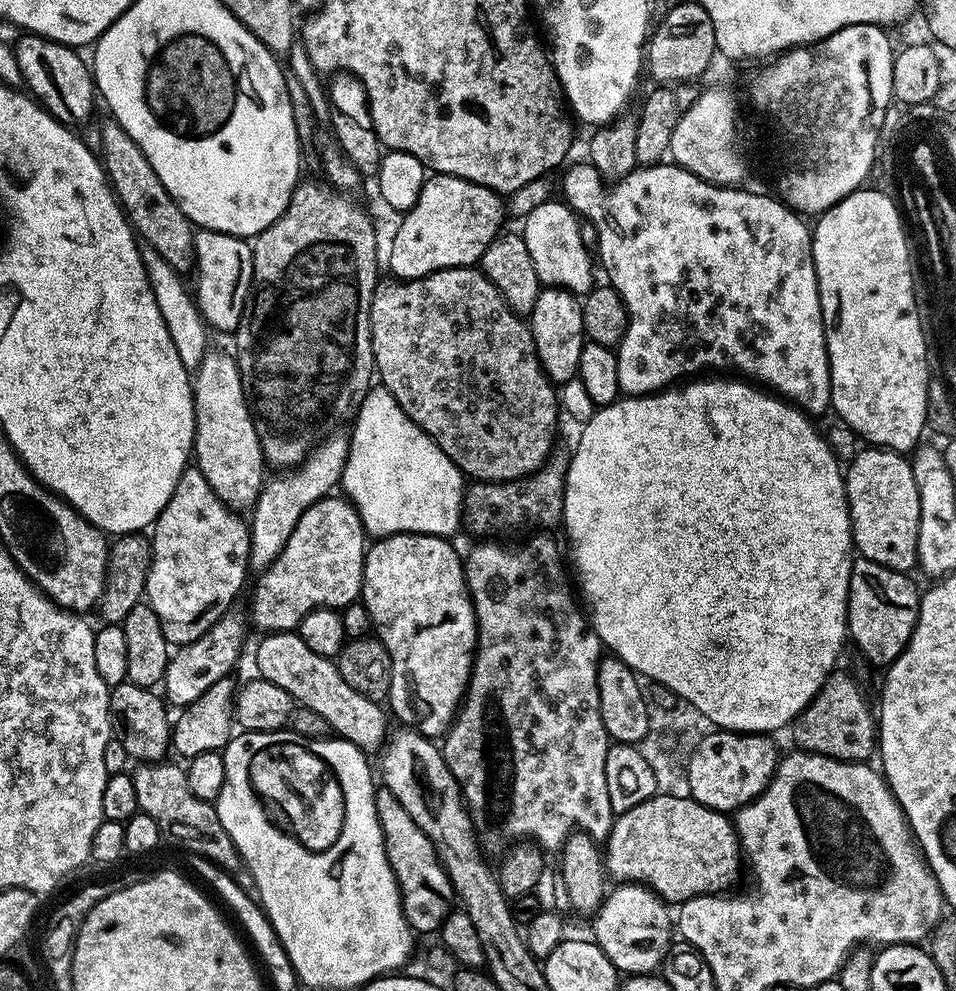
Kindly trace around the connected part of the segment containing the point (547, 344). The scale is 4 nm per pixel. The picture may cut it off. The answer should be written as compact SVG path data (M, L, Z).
M543 287L530 314L530 327L536 352L540 355L540 364L549 380L559 386L573 379L578 373L578 358L582 358L586 343L581 297L565 288Z

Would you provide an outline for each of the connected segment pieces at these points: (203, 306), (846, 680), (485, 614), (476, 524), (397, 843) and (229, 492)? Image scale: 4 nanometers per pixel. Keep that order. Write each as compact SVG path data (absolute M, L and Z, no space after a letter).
M199 229L195 234L196 263L194 277L196 276L196 290L194 286L195 305L199 308L204 323L209 329L217 328L220 332L235 333L240 325L246 302L250 298L253 276L253 256L251 245L243 238L228 235L225 232Z
M833 670L824 679L818 694L814 694L811 702L792 721L790 733L796 739L797 749L855 764L868 762L878 748L878 720L859 682L850 673L840 671Z
M540 535L544 536L530 537L524 548L507 548L506 545L495 544L492 538L488 538L483 542L476 542L469 550L468 556L466 552L463 557L466 586L472 596L476 615L476 655L472 657L472 673L468 679L468 687L464 689L464 698L460 702L455 720L452 721L452 727L446 733L446 740L456 744L454 768L458 773L464 802L472 814L472 824L476 828L481 849L489 857L496 856L495 858L503 857L513 844L527 840L535 842L544 850L559 850L577 830L585 832L597 842L604 842L607 841L614 819L610 793L606 791L606 754L610 737L602 722L602 710L598 702L598 666L602 659L602 645L598 634L592 629L585 609L578 603L569 569L566 564L564 569L564 564L560 561L559 546L548 537L551 535Z
M557 447L531 476L521 480L469 483L464 494L463 527L468 527L476 538L487 537L495 528L516 528L524 523L541 524L544 530L552 530L548 528L555 524L557 527L564 514L564 479L569 459L569 449Z
M381 787L377 791L376 813L382 830L386 858L390 862L390 870L394 870L396 885L400 888L400 901L406 922L412 927L413 933L435 933L443 926L445 918L453 912L454 901L457 899L440 857L436 855L436 848L427 834L414 822L414 818L410 818L410 814L402 810L402 802L394 798L390 789Z
M208 350L201 366L192 380L192 401L196 415L196 443L194 445L194 464L210 482L210 490L218 494L222 503L233 510L248 510L255 504L260 489L266 479L266 461L258 438L258 430L252 421L252 411L248 409L248 399L242 386L240 367L236 365L235 355L231 351L214 352Z

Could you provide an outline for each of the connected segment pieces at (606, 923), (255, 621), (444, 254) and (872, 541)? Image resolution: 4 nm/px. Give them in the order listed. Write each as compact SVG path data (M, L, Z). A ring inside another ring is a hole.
M627 882L616 886L616 889L609 891L604 897L604 905L591 917L592 924L591 939L610 958L620 974L652 974L663 965L664 957L668 955L673 947L674 941L674 920L668 917L669 905L661 900L651 888L642 884L630 884Z
M329 494L314 502L298 518L294 534L269 568L259 573L256 589L252 592L252 624L261 628L261 633L291 632L299 629L302 618L315 608L335 608L342 610L347 604L357 603L364 591L364 553L366 533L362 518L356 513L351 500L340 494Z
M432 174L425 179L418 200L411 209L403 213L404 221L396 228L392 236L392 245L388 248L388 268L398 280L417 280L432 272L441 272L444 268L466 268L475 265L488 243L501 235L500 223L506 217L506 204L492 189L463 180L457 176Z
M864 446L864 449L853 458L852 465L849 468L847 465L846 471L844 472L844 489L848 495L848 509L850 510L850 522L852 523L852 543L855 551L863 559L869 560L870 562L878 562L890 570L911 573L918 564L918 514L920 513L918 510L918 486L914 482L914 470L912 469L911 459L907 455L892 452L888 448Z

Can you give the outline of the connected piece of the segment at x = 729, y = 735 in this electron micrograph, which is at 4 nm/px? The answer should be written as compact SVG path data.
M719 730L695 741L696 749L686 765L686 779L691 797L702 806L725 814L749 804L770 782L778 763L778 751L771 735L745 734Z

